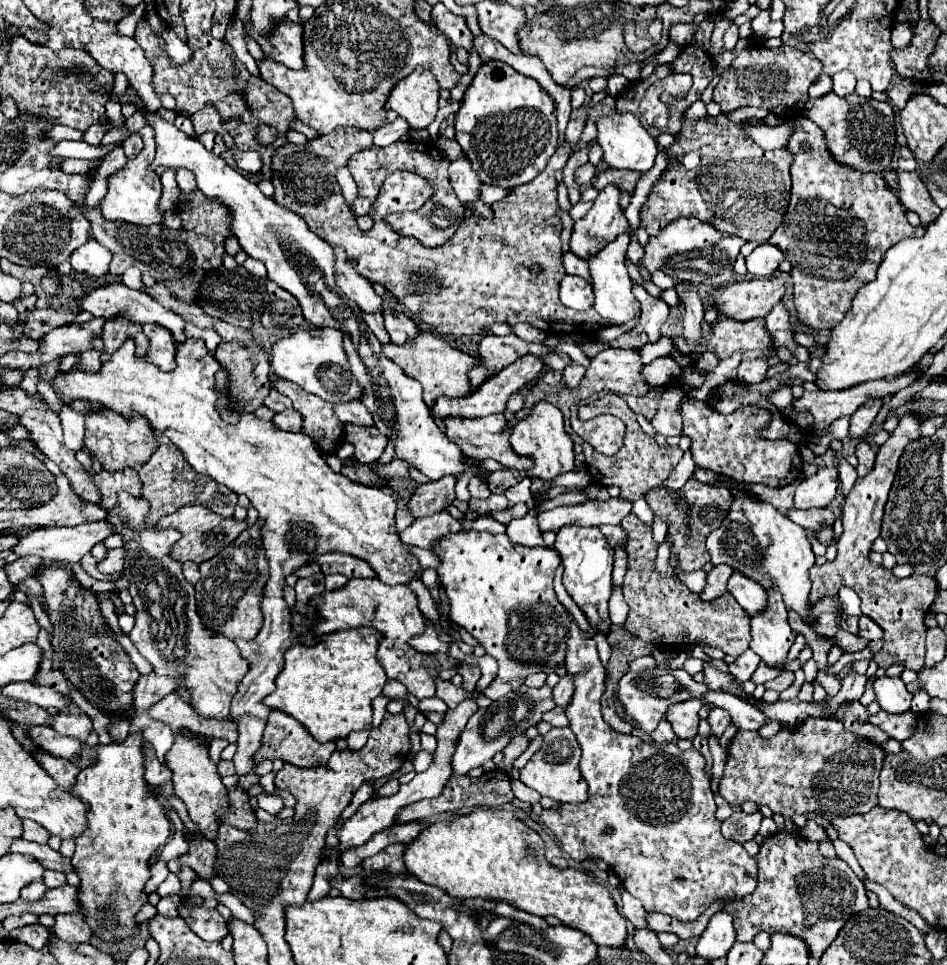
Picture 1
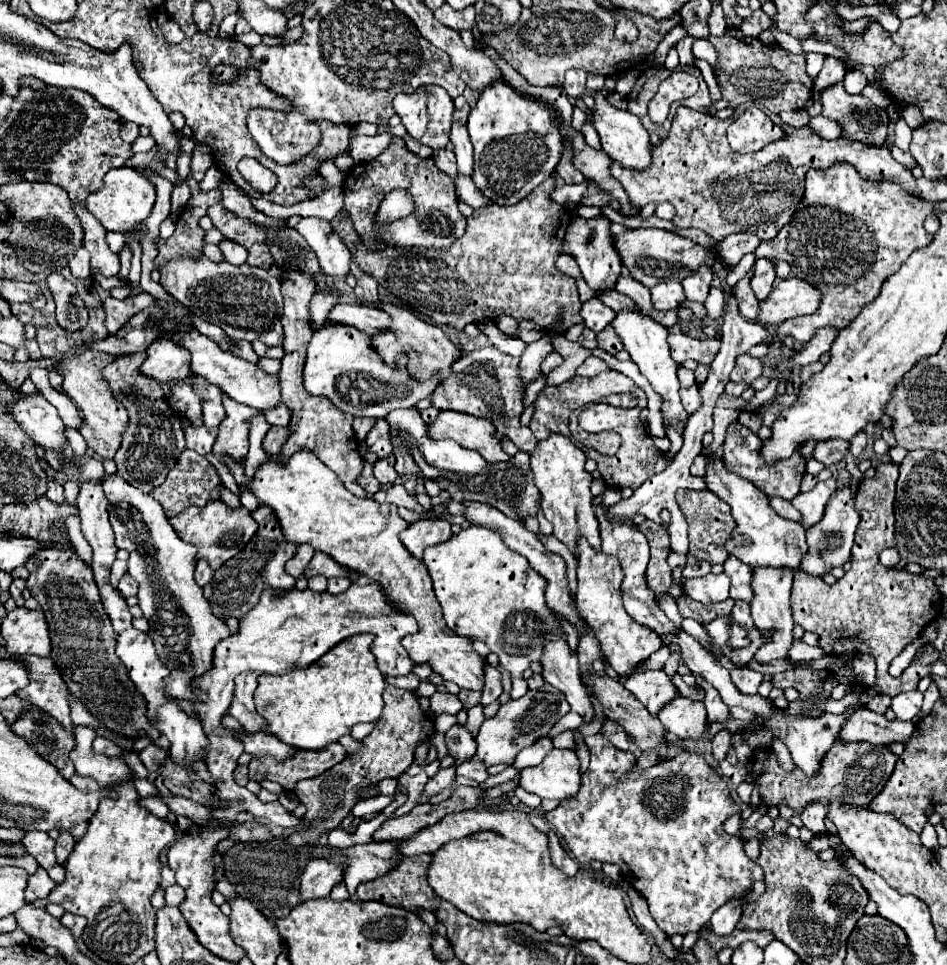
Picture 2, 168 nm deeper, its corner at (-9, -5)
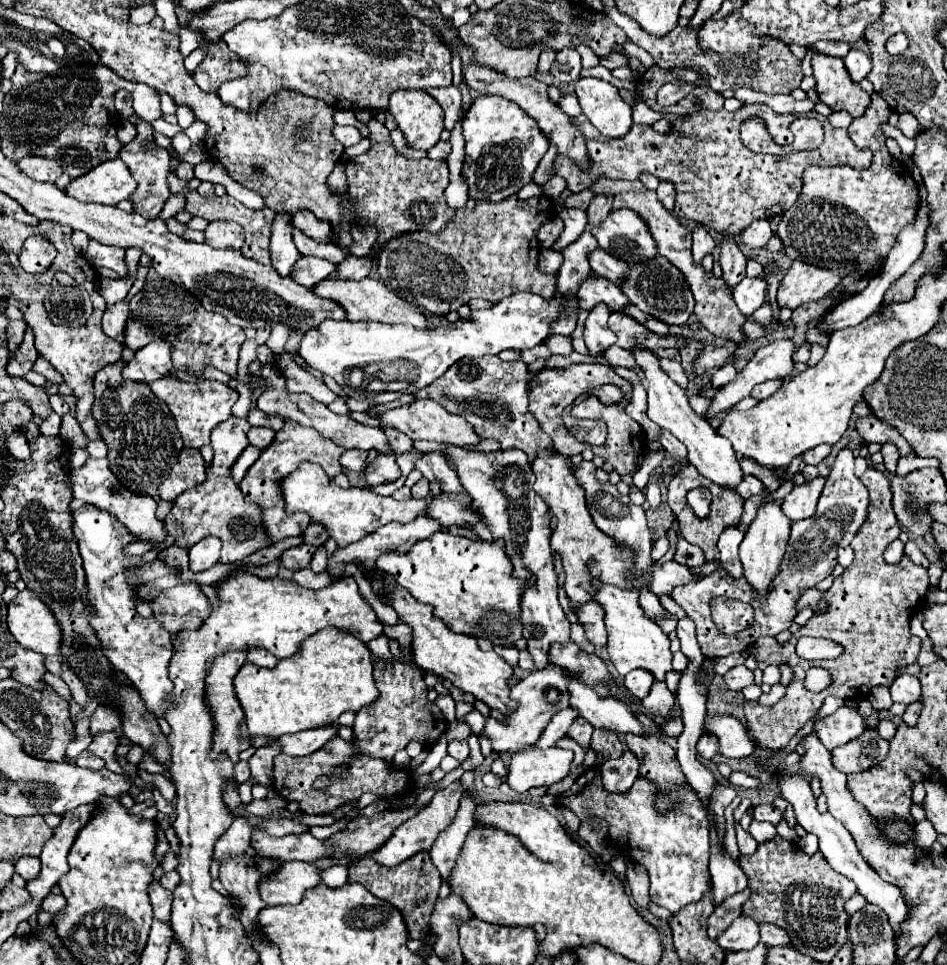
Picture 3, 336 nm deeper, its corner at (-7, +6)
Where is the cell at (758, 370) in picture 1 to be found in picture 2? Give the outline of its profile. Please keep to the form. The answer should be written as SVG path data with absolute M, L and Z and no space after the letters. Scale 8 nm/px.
M742 354L742 356L736 358L736 366L734 366L732 374L730 374L730 380L750 384L762 374L762 370L764 370L764 366L762 366L762 362L758 358L754 358L750 354Z

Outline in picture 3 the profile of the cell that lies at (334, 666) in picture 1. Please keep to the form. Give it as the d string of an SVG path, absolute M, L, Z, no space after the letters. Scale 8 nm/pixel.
M336 627L318 631L300 645L298 655L280 659L272 669L244 663L234 679L234 689L246 715L248 733L276 739L286 733L334 725L344 711L358 711L378 699L372 669L368 645L348 631L336 631Z

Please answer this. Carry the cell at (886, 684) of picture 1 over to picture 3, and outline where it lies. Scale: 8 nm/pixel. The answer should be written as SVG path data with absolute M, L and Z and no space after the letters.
M900 675L892 685L890 685L892 701L910 705L920 699L920 681L912 675Z

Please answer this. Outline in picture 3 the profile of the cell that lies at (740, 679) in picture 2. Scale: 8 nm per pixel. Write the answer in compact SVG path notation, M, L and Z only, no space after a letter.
M736 665L736 667L732 667L732 669L724 675L724 681L726 681L728 689L732 689L732 691L742 691L744 687L748 687L748 685L754 683L754 673L752 673L748 667L744 667L744 665Z

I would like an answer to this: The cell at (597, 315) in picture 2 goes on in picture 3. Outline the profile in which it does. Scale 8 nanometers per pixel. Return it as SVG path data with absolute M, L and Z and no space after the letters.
M598 303L592 311L588 311L588 317L584 323L584 341L590 349L590 355L600 355L604 349L616 343L616 335L606 325L608 317L610 317L610 311L608 307L604 307L604 303Z

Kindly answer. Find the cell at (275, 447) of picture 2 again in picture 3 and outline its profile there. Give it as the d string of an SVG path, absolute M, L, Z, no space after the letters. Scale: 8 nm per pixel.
M250 427L250 431L248 431L250 443L256 445L256 447L260 447L260 449L268 447L268 445L272 443L274 435L276 435L276 433L274 433L270 427Z

